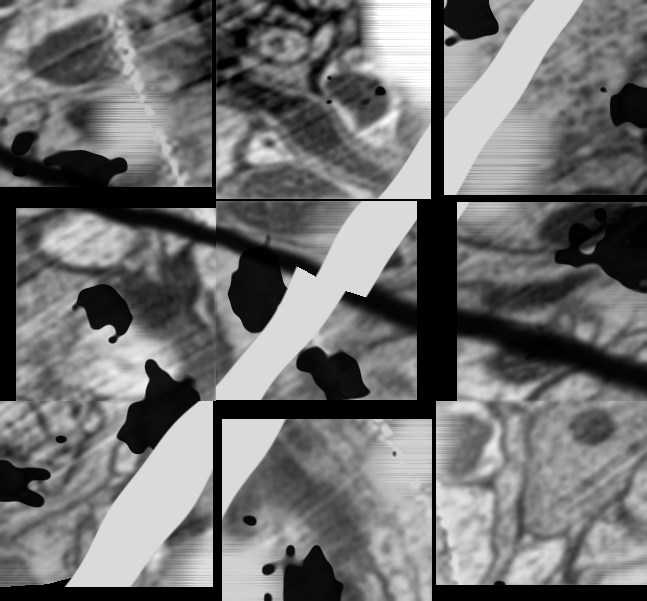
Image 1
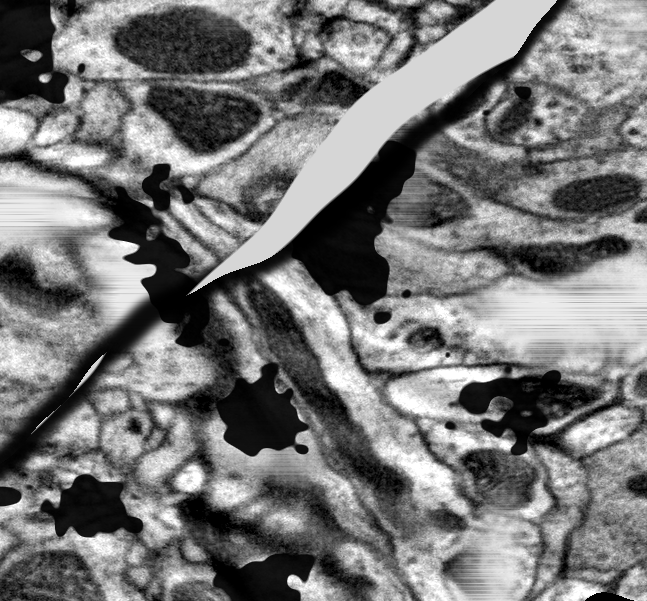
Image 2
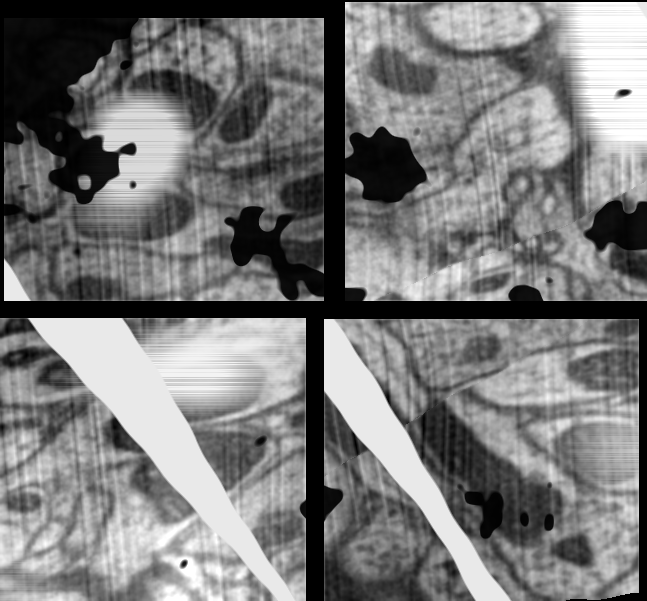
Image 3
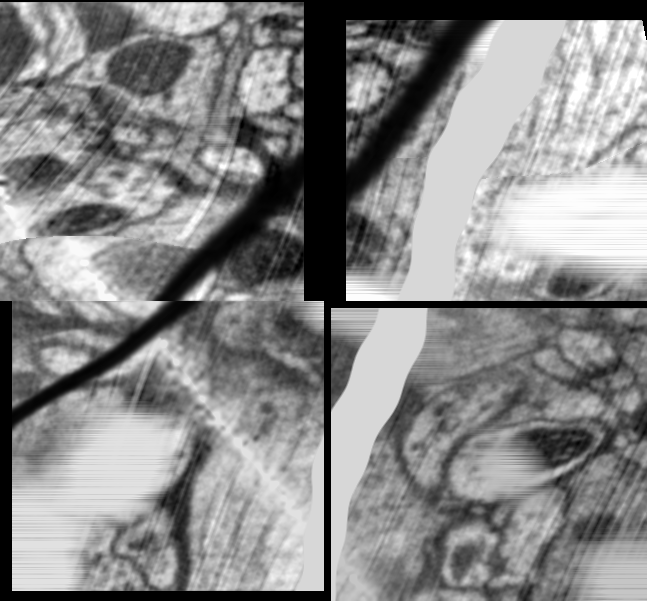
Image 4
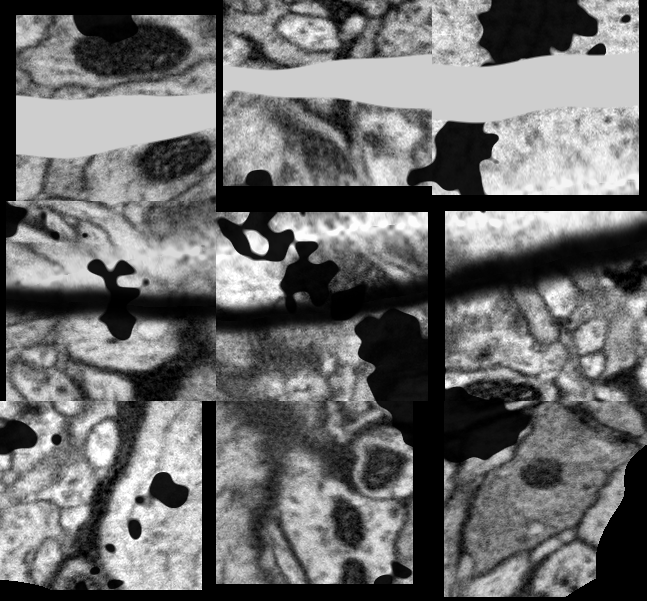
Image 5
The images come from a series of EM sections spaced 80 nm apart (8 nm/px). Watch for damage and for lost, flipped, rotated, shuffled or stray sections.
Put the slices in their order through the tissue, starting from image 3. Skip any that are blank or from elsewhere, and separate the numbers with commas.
3, 2, 1, 5, 4

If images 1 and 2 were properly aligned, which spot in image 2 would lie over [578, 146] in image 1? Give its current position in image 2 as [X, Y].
[620, 130]

